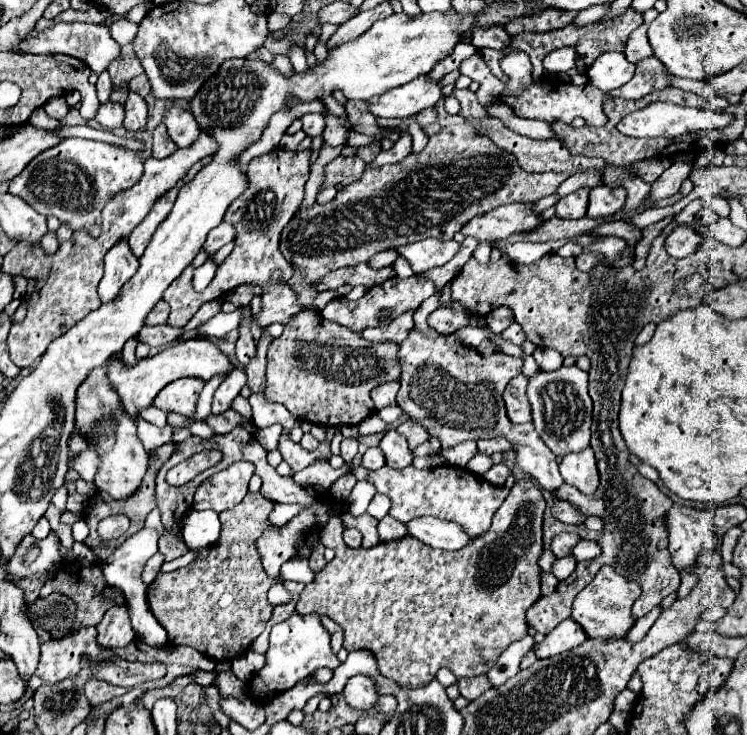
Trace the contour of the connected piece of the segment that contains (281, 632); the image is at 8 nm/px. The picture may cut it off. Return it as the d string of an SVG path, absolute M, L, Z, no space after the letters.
M294 612L288 620L282 624L272 626L270 632L270 648L266 652L266 666L250 680L248 690L254 698L260 698L258 702L268 702L274 698L276 692L284 692L292 688L298 680L306 678L318 668L330 668L336 670L340 666L338 656L330 648L330 632L322 626L318 614L302 616Z

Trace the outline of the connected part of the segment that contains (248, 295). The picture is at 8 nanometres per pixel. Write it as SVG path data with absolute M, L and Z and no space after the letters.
M242 284L242 286L238 286L236 290L228 292L228 294L226 294L226 300L230 300L234 306L240 308L240 306L250 304L250 300L252 300L254 294L260 294L260 288L258 288L258 286L254 286L254 284Z

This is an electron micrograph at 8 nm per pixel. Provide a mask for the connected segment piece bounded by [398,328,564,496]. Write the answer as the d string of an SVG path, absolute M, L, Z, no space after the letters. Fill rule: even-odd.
M416 328L400 344L398 358L402 364L398 406L412 420L422 424L430 436L440 438L442 448L456 446L464 440L504 436L506 440L510 440L512 450L516 452L518 466L524 472L532 474L552 496L558 492L564 480L558 472L556 456L542 442L542 438L534 430L534 424L496 422L498 418L506 416L502 392L506 384L522 372L522 358L504 354L482 356L480 352L476 352L476 348L464 346L452 334L430 340Z

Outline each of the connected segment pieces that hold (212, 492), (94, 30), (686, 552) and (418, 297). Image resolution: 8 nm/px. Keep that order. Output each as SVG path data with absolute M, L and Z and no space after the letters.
M234 462L226 470L204 480L194 494L194 510L212 508L214 512L224 512L234 508L248 492L248 482L254 474L254 464Z
M56 24L52 28L46 28L44 32L32 30L22 44L16 48L16 52L32 52L32 54L68 54L82 62L86 62L94 72L104 72L112 64L112 60L120 58L120 46L110 36L110 28L104 24Z
M672 504L666 512L666 530L670 538L670 556L678 570L696 566L696 556L702 548L716 548L718 538L712 524L714 510Z
M416 276L410 278L390 278L384 284L378 284L374 288L370 288L360 300L348 300L348 298L334 298L332 302L328 302L322 310L322 316L326 320L334 320L340 324L346 324L348 328L354 330L364 330L368 326L382 326L388 324L392 318L400 316L402 312L410 310L410 308L418 308L426 298L430 298L434 294L434 284L430 280L422 280Z

